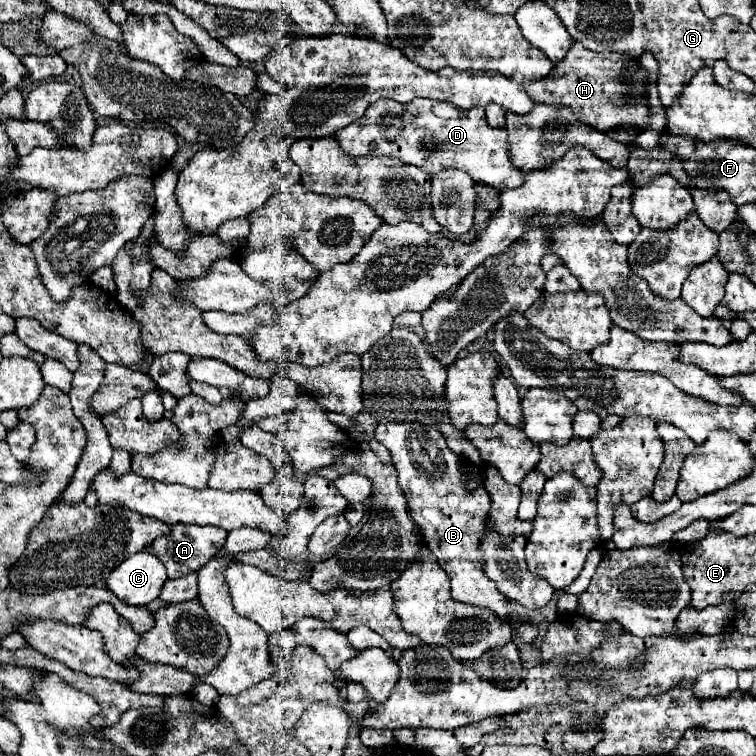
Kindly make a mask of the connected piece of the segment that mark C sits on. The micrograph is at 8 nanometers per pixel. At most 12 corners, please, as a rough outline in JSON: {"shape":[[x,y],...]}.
{"shape":[[148,551],[124,559],[108,589],[128,605],[148,605],[168,581]]}

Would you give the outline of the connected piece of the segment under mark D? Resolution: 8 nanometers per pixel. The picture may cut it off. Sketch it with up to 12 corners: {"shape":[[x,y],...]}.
{"shape":[[376,101],[346,155],[392,155],[512,189],[524,171],[480,107]]}

